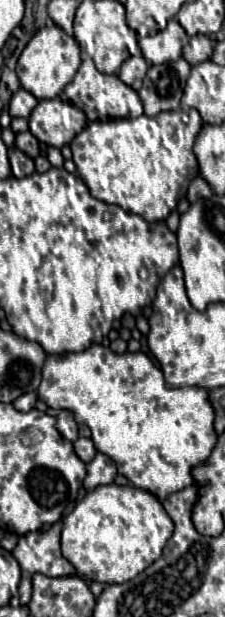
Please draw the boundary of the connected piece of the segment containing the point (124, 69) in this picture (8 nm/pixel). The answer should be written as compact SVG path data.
M131 56L129 60L123 62L123 66L121 66L121 70L119 70L119 78L121 78L125 84L129 84L131 88L139 90L141 84L143 84L143 78L145 78L145 74L147 74L147 68L149 68L149 66L147 66L145 58L141 58L141 56Z

